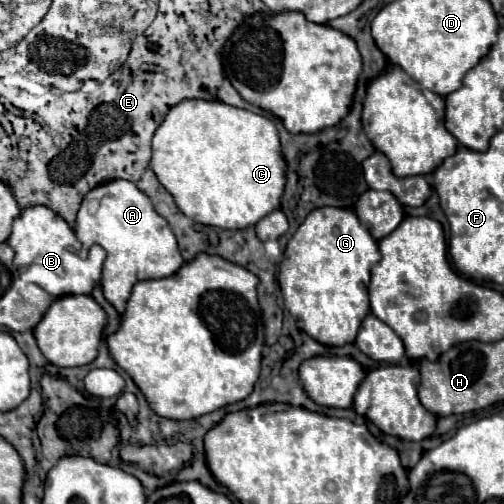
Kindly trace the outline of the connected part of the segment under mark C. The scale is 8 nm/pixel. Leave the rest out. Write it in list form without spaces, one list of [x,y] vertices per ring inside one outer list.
[[[185,99],[169,109],[152,139],[151,170],[195,223],[245,229],[279,207],[285,159],[273,121],[221,101]]]

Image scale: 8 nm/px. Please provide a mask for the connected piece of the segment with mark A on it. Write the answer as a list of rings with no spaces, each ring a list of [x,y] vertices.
[[[125,179],[97,185],[85,195],[77,213],[75,235],[85,249],[101,245],[107,251],[101,289],[105,299],[121,315],[137,281],[169,277],[185,263],[169,223],[155,213],[151,199]]]

